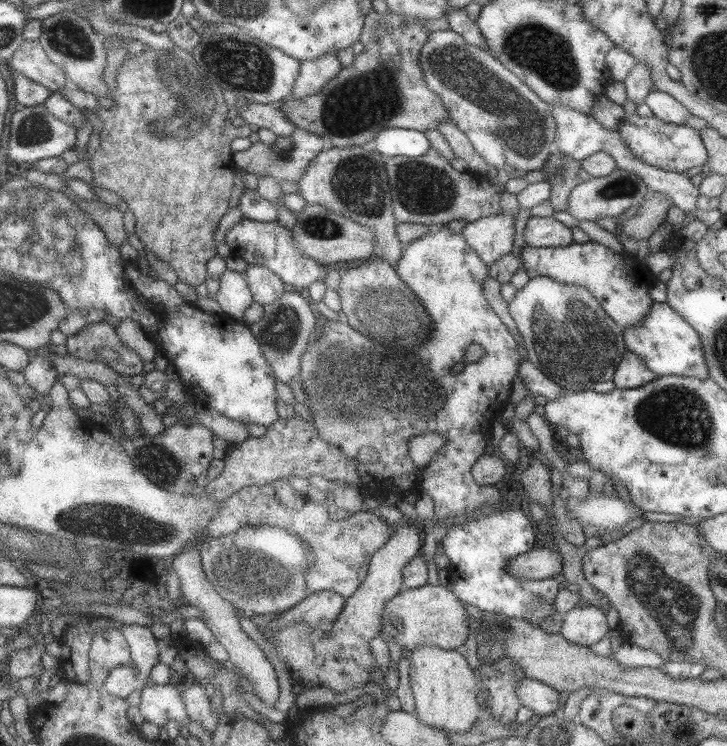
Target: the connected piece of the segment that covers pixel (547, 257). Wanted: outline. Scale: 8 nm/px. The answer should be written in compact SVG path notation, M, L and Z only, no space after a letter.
M588 240L586 243L571 243L561 247L532 247L526 245L520 251L522 268L529 280L547 276L560 284L579 286L589 290L601 305L601 309L622 328L631 328L643 320L654 304L648 290L656 282L655 275L640 258L627 252L615 252L602 244Z

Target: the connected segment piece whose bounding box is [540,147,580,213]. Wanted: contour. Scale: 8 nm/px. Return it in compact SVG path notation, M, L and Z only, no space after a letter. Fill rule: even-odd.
M552 147L549 157L546 158L543 167L540 169L548 175L543 182L550 185L549 202L553 212L564 211L568 208L569 192L579 183L577 170L580 162L569 159L566 155L558 152Z

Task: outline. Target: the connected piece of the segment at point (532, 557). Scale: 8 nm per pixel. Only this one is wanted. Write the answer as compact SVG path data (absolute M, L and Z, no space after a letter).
M538 545L511 558L507 562L507 571L529 580L551 579L554 574L561 572L561 555Z

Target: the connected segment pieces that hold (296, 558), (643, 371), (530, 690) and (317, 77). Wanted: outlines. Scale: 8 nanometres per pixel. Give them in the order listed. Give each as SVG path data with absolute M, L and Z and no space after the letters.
M243 526L241 528L237 528L237 532L231 532L231 534L223 534L223 536L215 536L215 537L207 537L200 543L200 565L202 566L202 571L206 576L207 580L213 585L213 589L219 593L219 597L229 601L231 604L235 606L235 610L240 611L240 601L242 594L255 594L255 596L259 596L259 604L261 604L261 596L265 598L265 600L271 600L273 602L273 606L275 606L275 610L251 610L251 612L255 612L255 614L271 614L271 612L281 612L281 610L287 610L287 608L291 608L293 604L297 604L303 597L307 595L307 586L305 584L305 571L307 571L307 567L311 565L315 561L315 556L313 556L313 552L311 552L311 548L299 538L299 536L295 536L295 534L291 534L290 531L287 531L285 528L273 528L273 526Z
M626 351L613 372L612 381L617 388L637 388L654 378L655 374L647 369L643 360L635 353Z
M523 678L517 684L516 696L521 706L530 708L541 717L557 712L559 694L553 688L531 678Z
M337 51L329 52L329 54L313 58L313 60L300 61L293 91L291 91L289 98L285 98L285 100L297 100L297 98L303 98L303 96L317 94L341 68L342 66L337 59Z

